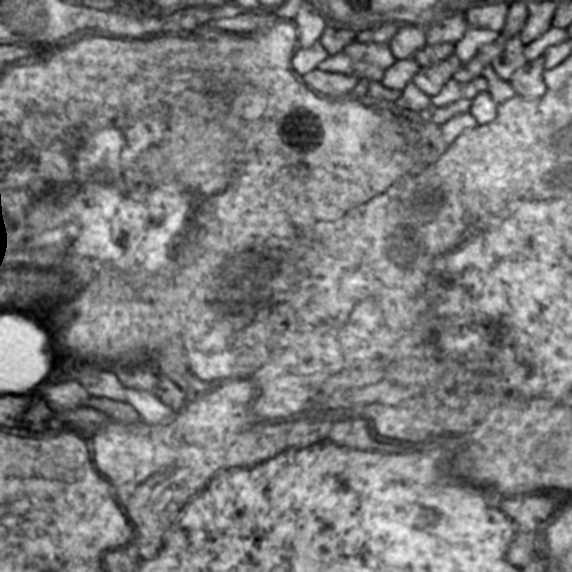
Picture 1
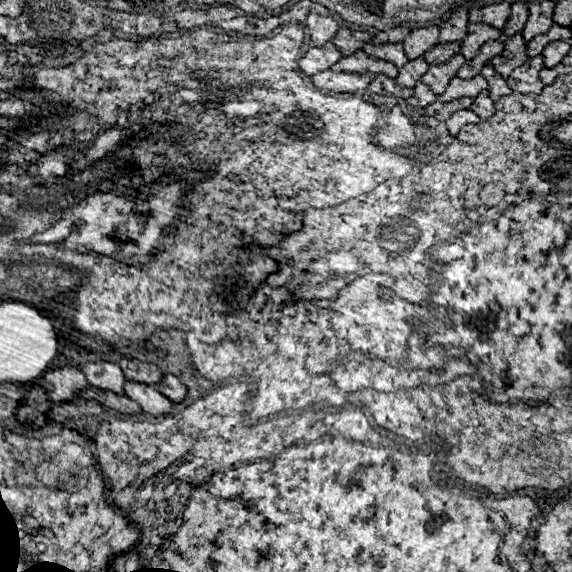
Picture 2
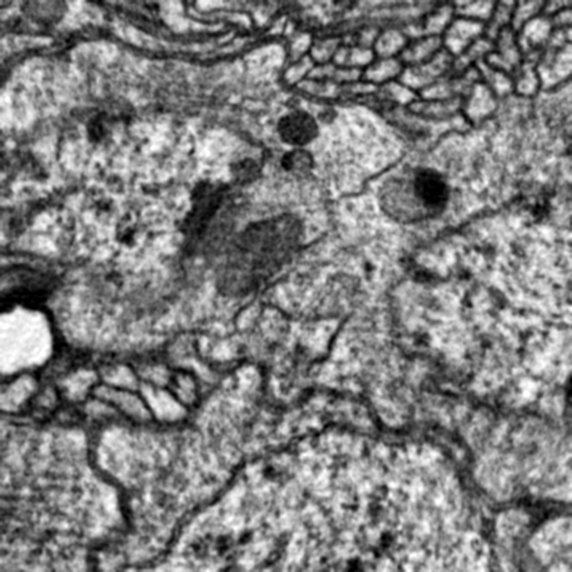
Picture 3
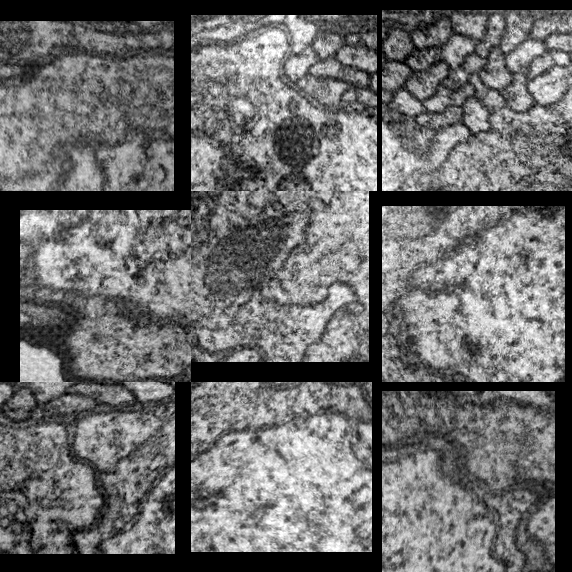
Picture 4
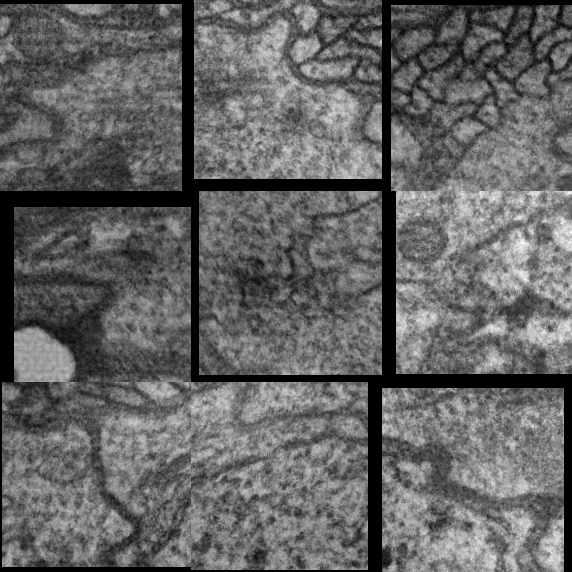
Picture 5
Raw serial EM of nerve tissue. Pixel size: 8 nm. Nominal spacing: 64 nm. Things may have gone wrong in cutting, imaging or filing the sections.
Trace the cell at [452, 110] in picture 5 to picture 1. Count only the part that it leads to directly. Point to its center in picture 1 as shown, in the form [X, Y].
[436, 115]

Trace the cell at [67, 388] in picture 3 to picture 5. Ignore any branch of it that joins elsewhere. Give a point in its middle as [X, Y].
[61, 383]

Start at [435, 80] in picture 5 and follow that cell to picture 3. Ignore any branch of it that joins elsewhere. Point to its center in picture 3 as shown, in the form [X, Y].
[416, 77]

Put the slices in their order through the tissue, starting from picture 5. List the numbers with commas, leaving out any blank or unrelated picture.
5, 2, 1, 4, 3

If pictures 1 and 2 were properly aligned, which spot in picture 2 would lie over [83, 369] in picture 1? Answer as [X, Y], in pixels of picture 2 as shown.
[88, 359]

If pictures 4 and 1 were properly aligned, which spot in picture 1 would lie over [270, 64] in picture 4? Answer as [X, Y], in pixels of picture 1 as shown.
[278, 57]

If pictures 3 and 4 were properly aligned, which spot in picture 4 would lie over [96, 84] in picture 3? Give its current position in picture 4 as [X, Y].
[64, 110]

